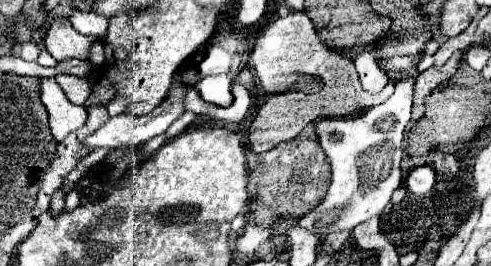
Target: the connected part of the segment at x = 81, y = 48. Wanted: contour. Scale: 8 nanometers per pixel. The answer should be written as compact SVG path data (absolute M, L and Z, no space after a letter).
M58 19L56 23L50 25L50 31L46 33L46 49L48 53L56 59L86 59L90 51L90 43L96 41L96 37L90 35L80 35L68 19Z

